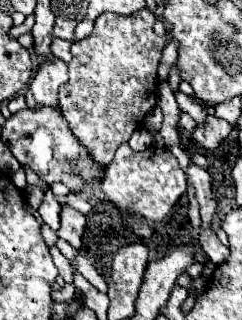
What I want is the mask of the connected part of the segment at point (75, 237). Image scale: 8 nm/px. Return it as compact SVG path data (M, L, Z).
M66 196L56 197L56 200L62 205L60 230L56 234L58 234L58 238L64 238L70 246L74 246L76 250L80 250L80 246L82 246L82 232L84 232L84 226L86 226L86 218L78 210L74 210L70 206L64 206L67 203Z

